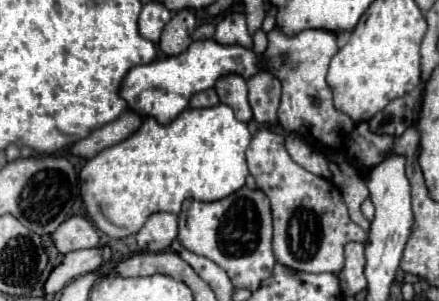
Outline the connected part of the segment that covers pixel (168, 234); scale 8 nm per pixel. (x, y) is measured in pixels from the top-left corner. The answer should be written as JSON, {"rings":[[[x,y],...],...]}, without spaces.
{"rings":[[[154,213],[138,231],[138,247],[142,251],[164,251],[178,235],[178,217],[172,213]]]}

